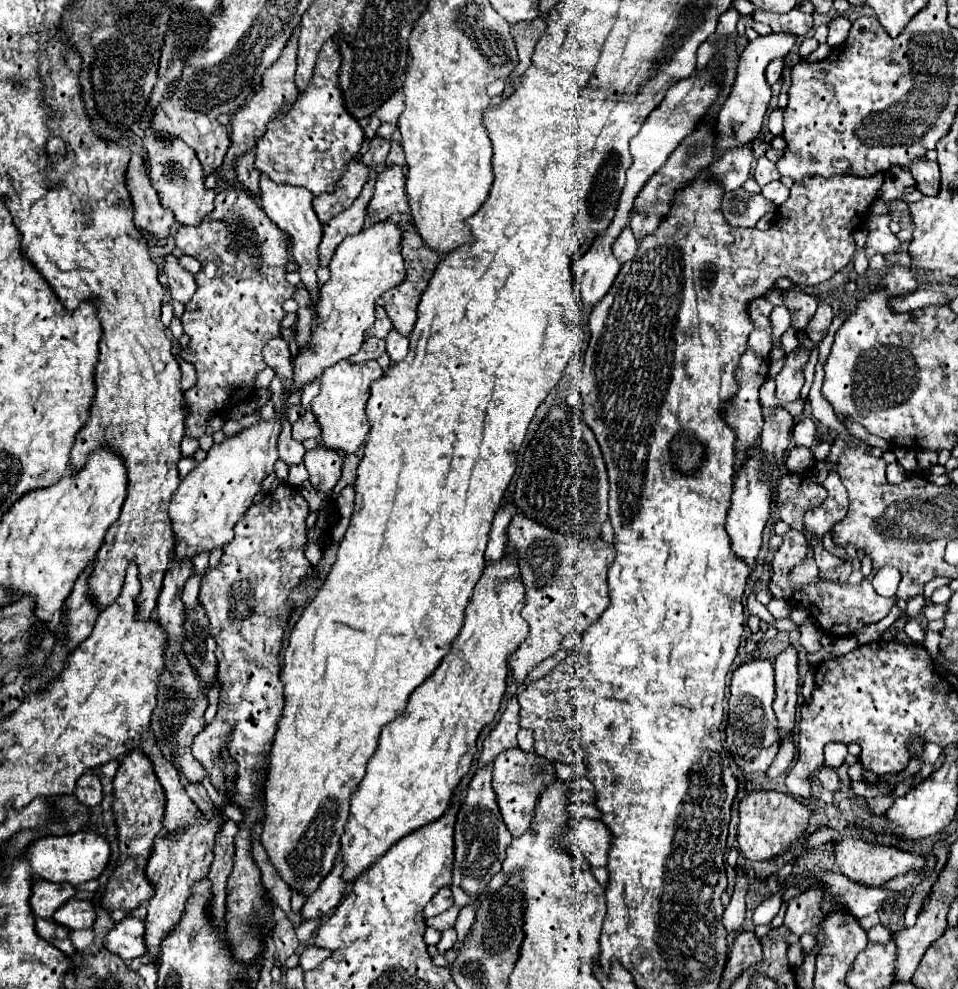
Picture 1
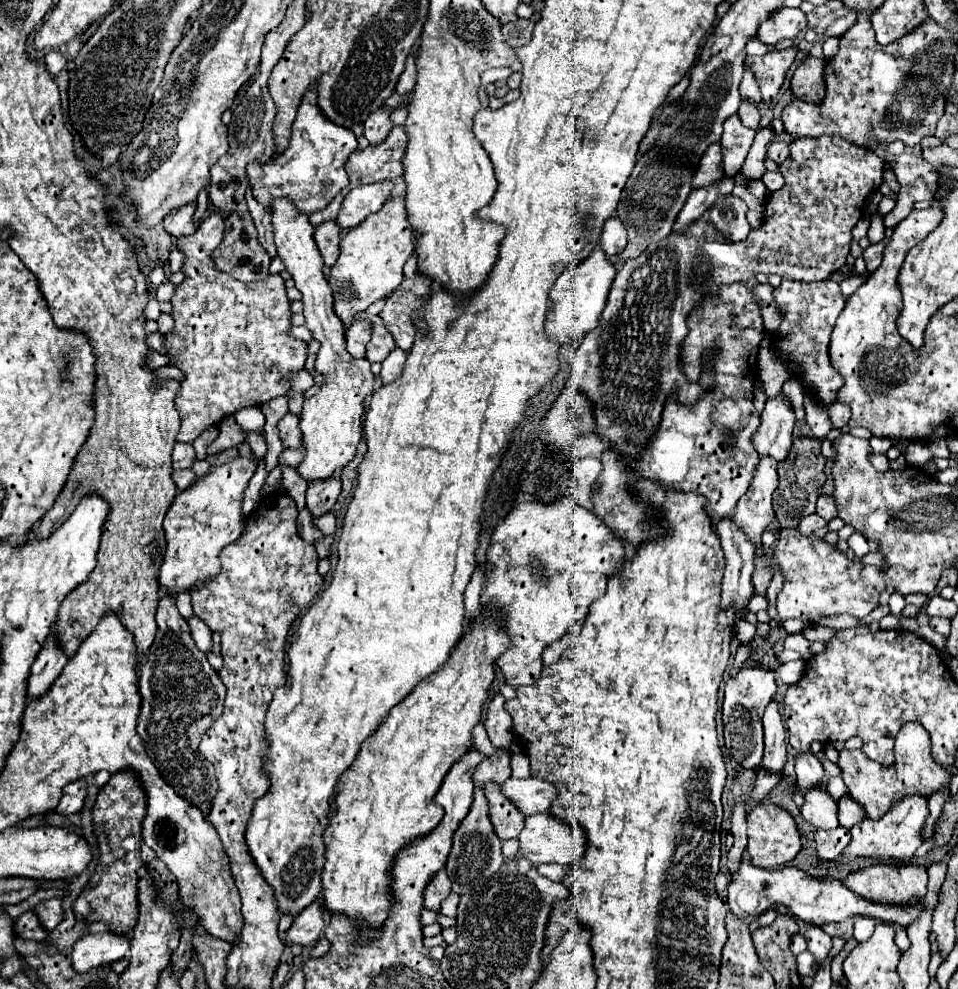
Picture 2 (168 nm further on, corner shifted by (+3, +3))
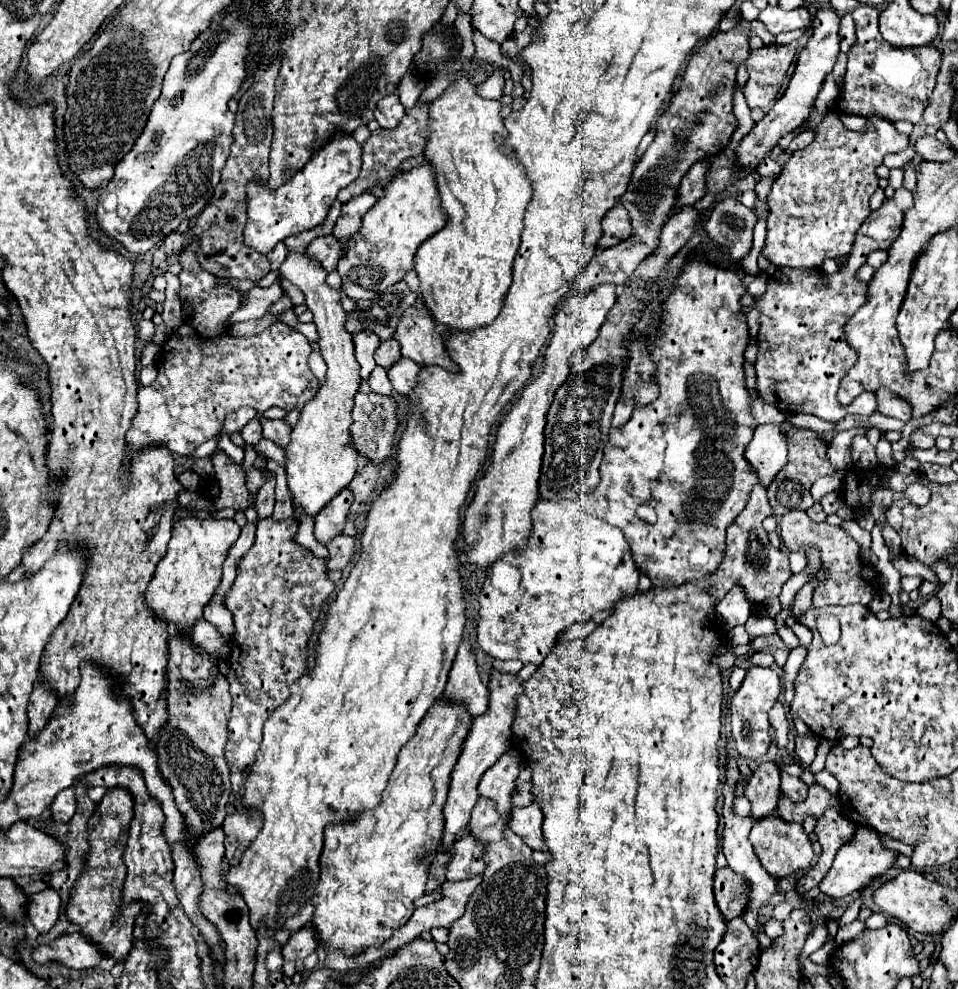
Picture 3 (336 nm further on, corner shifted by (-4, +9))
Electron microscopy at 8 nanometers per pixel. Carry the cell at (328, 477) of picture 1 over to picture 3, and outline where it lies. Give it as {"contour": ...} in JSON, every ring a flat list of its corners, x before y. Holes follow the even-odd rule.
{"contour":[[346,487,344,491,340,491,340,495,336,495,336,499,332,499,332,503,328,503,328,507,324,507,324,511,320,511,320,515,316,515,314,535,320,543,326,543,334,535,340,535,352,501,354,501,354,495]]}

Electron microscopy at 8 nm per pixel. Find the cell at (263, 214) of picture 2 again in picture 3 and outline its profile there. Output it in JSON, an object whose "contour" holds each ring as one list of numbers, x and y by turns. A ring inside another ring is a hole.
{"contour":[[280,241,280,243,268,253,268,261,272,263,272,269,278,269,278,267,284,263,286,255,288,255,288,247,284,245,284,241]]}

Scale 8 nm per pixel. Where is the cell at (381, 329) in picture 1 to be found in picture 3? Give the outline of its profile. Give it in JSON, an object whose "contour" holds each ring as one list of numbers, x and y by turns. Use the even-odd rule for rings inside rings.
{"contour":[[358,331,354,335,354,347,356,347,356,359,360,363,360,375,362,379,366,381,368,375,372,373,372,369,376,367,376,361,374,361,374,351,380,343,380,337,376,337,374,331]]}

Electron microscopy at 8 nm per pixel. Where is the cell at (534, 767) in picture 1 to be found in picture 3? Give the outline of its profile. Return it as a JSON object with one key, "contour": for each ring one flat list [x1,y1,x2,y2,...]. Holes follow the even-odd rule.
{"contour":[[478,799,478,803,472,809,472,819,468,823,468,831,474,833,482,843,492,843,492,841,500,841,504,839,504,827,508,825,508,817,500,819,500,815,496,815,496,807,492,807,492,803,488,803,488,799]]}

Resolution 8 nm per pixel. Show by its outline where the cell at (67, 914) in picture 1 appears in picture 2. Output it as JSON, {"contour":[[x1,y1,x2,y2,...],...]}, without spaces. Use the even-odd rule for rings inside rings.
{"contour":[[53,897,47,901,41,901,39,905,33,907,33,911,37,913,39,923,43,925,43,929,53,931,57,927,57,923,63,919,63,909,61,909,61,899]]}

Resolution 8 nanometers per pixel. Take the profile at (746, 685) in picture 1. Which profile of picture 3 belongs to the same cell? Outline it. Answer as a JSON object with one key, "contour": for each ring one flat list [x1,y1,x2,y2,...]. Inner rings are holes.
{"contour":[[750,667,740,689,734,693,730,703,730,719,732,719,732,737,736,741,736,751,746,759,762,759,770,745,770,723,768,711,778,701,780,695,780,677,774,669,766,667]]}

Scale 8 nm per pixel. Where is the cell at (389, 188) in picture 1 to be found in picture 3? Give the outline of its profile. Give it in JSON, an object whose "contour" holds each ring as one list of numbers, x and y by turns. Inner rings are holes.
{"contour":[[364,191,362,195,352,197,348,203,342,205,342,213,336,221,336,227,332,231,332,235,336,235,338,239,350,237,360,229,360,221,366,215,366,211,378,201,378,197,370,191]]}

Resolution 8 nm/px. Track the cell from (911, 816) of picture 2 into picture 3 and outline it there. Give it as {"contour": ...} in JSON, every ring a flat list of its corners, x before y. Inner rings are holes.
{"contour":[[860,823,856,825,856,833,852,837,852,841,848,841,844,847,840,847,840,851,836,853,836,859,828,871,828,875,822,879,820,889,834,897,834,899,842,899,848,897,856,891,860,891,862,887,866,887,874,877,886,873,886,869,890,869,898,859,898,851,884,847,882,843,882,835,878,831,872,831,872,827,862,827]]}

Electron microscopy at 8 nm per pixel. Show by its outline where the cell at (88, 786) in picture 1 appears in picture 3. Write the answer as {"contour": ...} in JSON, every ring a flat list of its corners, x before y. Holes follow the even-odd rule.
{"contour":[[68,787,64,791,60,791,52,803,52,815,56,821,68,823,76,811,76,795,74,795,76,787]]}

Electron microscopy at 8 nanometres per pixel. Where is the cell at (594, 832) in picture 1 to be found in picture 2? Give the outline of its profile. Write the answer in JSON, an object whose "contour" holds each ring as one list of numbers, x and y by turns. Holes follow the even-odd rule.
{"contour":[[537,813,525,817,525,827,519,833,519,853,527,857,533,865,539,863,561,863,571,865,575,863,585,851,585,839,577,833,573,825,565,825,565,821,557,821,547,813]]}

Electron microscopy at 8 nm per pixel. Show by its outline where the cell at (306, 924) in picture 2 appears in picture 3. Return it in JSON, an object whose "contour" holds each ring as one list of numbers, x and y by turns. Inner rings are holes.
{"contour":[[310,925,302,927,298,933,294,931,288,939,288,943,282,947,284,959,304,959,306,955,310,955,314,949,318,947,316,943,316,931,312,931]]}

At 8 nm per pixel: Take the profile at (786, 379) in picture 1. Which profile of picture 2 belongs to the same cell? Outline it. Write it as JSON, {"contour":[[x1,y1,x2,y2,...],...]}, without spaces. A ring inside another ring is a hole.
{"contour":[[779,395,777,401,767,401,761,413,761,425,753,433,753,447,759,459,773,457,779,463,785,461,793,443,793,427,795,415,783,395]]}

